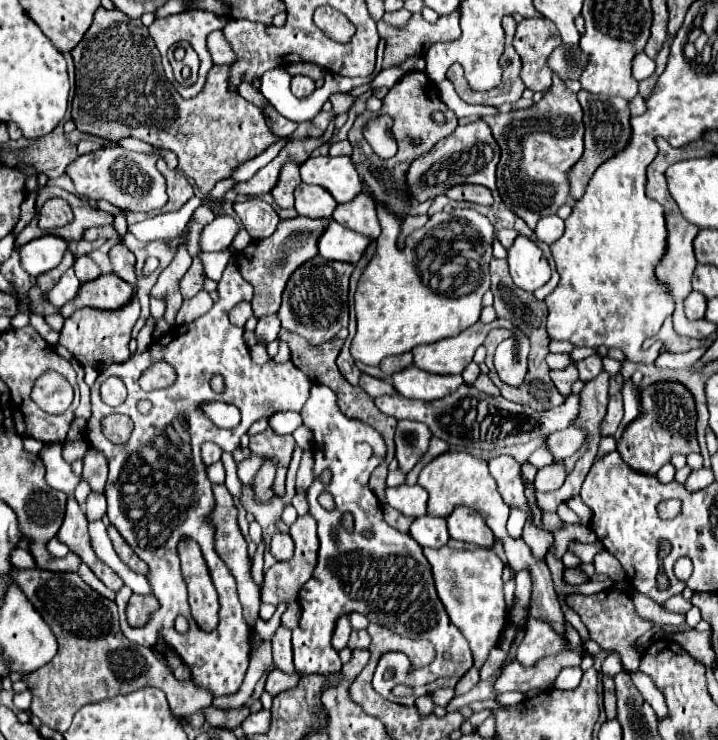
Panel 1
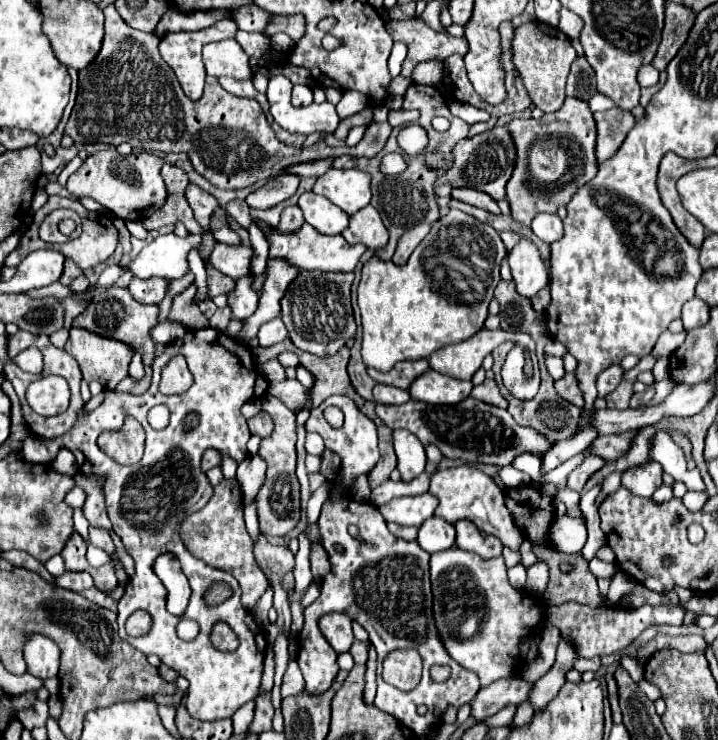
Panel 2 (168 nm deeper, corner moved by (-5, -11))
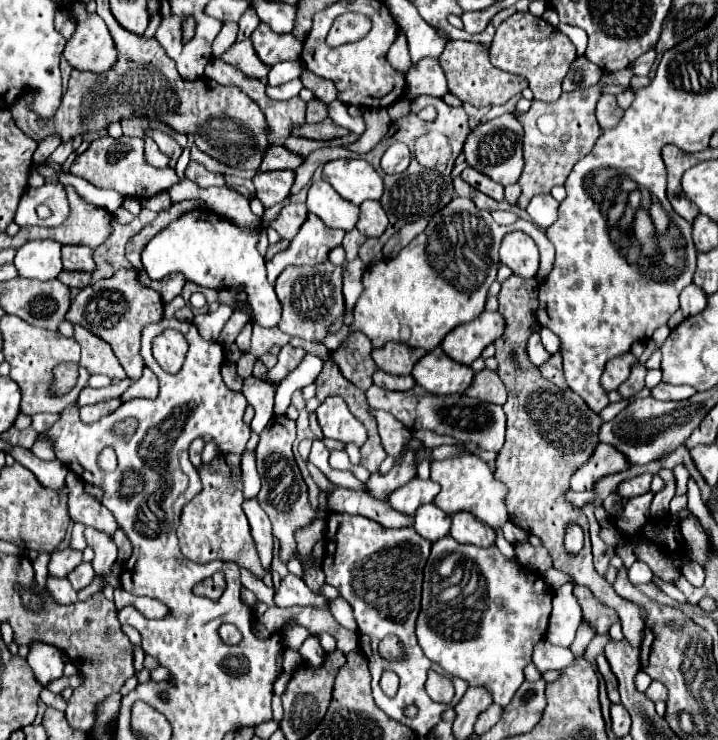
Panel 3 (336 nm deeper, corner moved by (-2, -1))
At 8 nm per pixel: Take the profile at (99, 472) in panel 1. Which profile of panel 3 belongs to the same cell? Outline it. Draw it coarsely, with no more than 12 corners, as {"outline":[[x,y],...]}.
{"outline":[[88,493],[70,495],[72,521],[108,535],[118,529],[112,513]]}

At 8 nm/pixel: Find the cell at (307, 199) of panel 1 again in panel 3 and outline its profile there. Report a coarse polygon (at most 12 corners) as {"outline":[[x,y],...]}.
{"outline":[[326,181],[308,187],[308,211],[328,227],[352,231],[358,207]]}

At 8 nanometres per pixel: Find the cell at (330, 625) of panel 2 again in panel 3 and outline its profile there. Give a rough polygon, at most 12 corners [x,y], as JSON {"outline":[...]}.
{"outline":[[288,573],[274,601],[328,609],[330,599],[308,589],[304,579]]}

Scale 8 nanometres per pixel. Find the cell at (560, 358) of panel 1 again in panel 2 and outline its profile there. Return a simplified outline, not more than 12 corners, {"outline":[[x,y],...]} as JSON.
{"outline":[[545,355],[545,369],[553,379],[565,375],[561,357]]}

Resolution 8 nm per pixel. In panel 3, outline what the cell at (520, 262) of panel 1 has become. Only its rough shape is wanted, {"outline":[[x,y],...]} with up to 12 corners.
{"outline":[[526,233],[502,241],[500,261],[514,275],[532,279],[538,249]]}

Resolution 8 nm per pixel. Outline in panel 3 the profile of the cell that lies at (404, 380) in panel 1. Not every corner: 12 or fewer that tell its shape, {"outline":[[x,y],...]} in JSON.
{"outline":[[438,347],[412,369],[428,393],[464,393],[474,371]]}

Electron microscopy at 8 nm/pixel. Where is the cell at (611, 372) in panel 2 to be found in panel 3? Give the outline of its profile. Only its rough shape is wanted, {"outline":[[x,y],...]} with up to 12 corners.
{"outline":[[624,353],[610,359],[602,373],[606,391],[618,389],[628,379],[636,357]]}

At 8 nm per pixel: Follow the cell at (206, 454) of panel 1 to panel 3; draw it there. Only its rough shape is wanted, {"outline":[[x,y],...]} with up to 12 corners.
{"outline":[[202,439],[192,441],[190,461],[196,469],[202,467],[204,443]]}

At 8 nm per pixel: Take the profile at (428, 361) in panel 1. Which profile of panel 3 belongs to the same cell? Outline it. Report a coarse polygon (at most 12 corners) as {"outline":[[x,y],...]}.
{"outline":[[484,311],[458,325],[440,347],[470,365],[504,333],[502,315]]}

